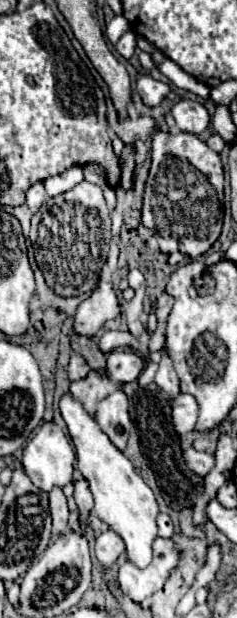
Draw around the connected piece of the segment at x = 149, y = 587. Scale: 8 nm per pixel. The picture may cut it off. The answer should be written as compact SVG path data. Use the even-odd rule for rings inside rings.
M155 537L153 541L153 561L145 567L145 569L139 569L133 561L125 561L121 567L119 567L119 585L123 589L123 593L127 597L131 597L133 601L145 601L147 597L151 597L155 591L159 591L165 581L171 577L173 569L177 567L181 555L179 555L179 549L175 547L175 541L173 539L165 539L165 537Z

